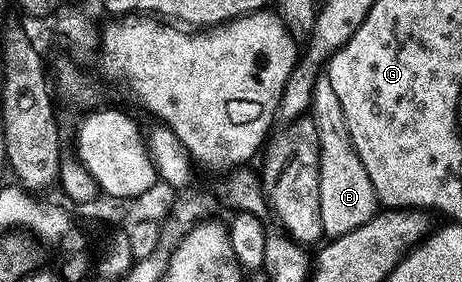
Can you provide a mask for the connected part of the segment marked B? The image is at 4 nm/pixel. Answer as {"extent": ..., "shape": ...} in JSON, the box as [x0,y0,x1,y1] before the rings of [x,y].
{"extent":[309,75,379,239],"shape":[[[321,75],[311,95],[309,116],[313,121],[313,135],[319,144],[319,192],[321,193],[321,221],[324,236],[332,239],[343,236],[363,224],[367,224],[378,212],[379,202],[372,181],[352,147],[348,126],[341,112],[341,101],[329,84],[326,75]]]}

